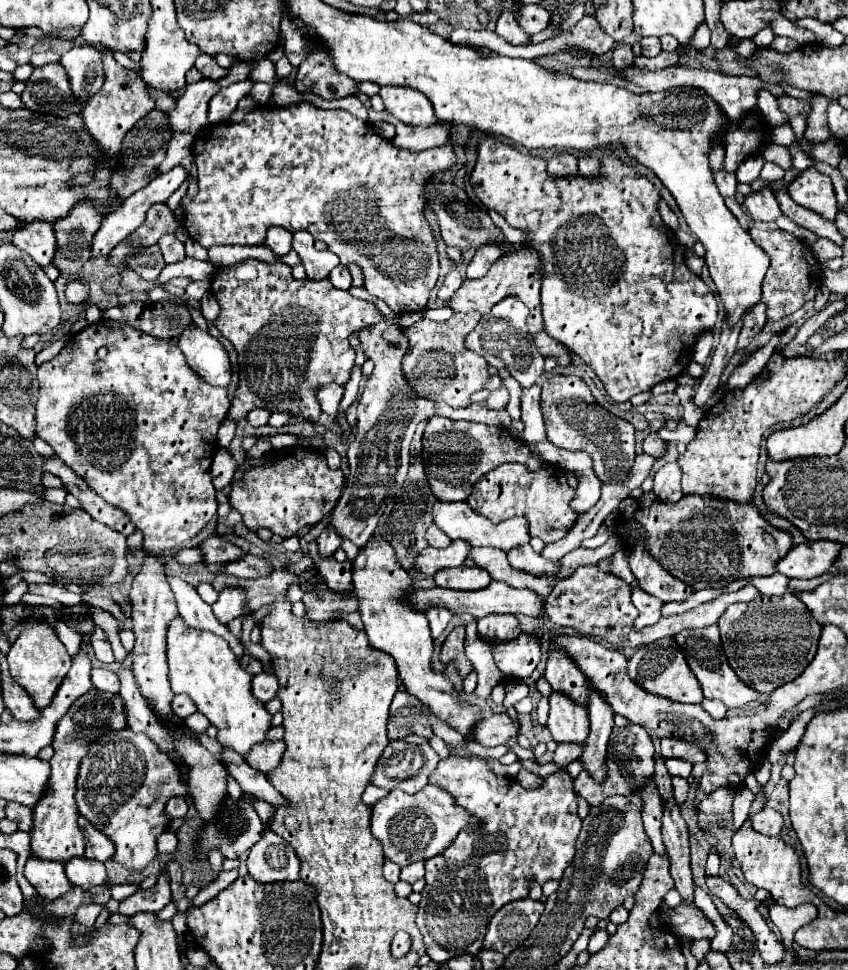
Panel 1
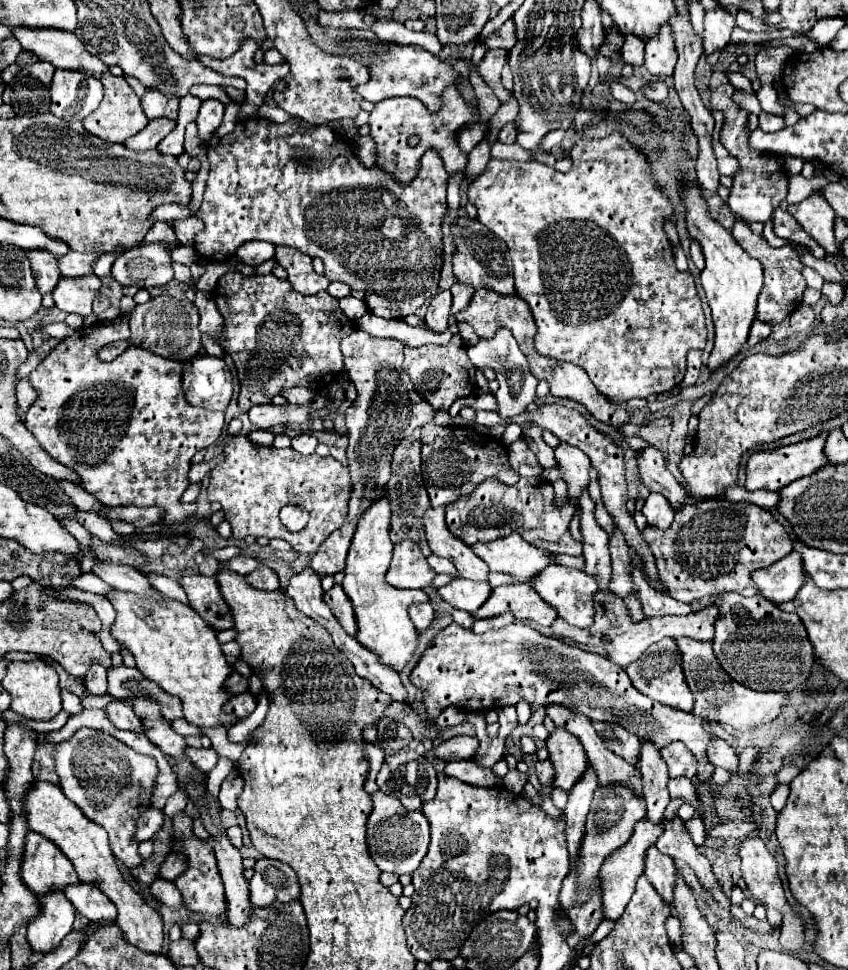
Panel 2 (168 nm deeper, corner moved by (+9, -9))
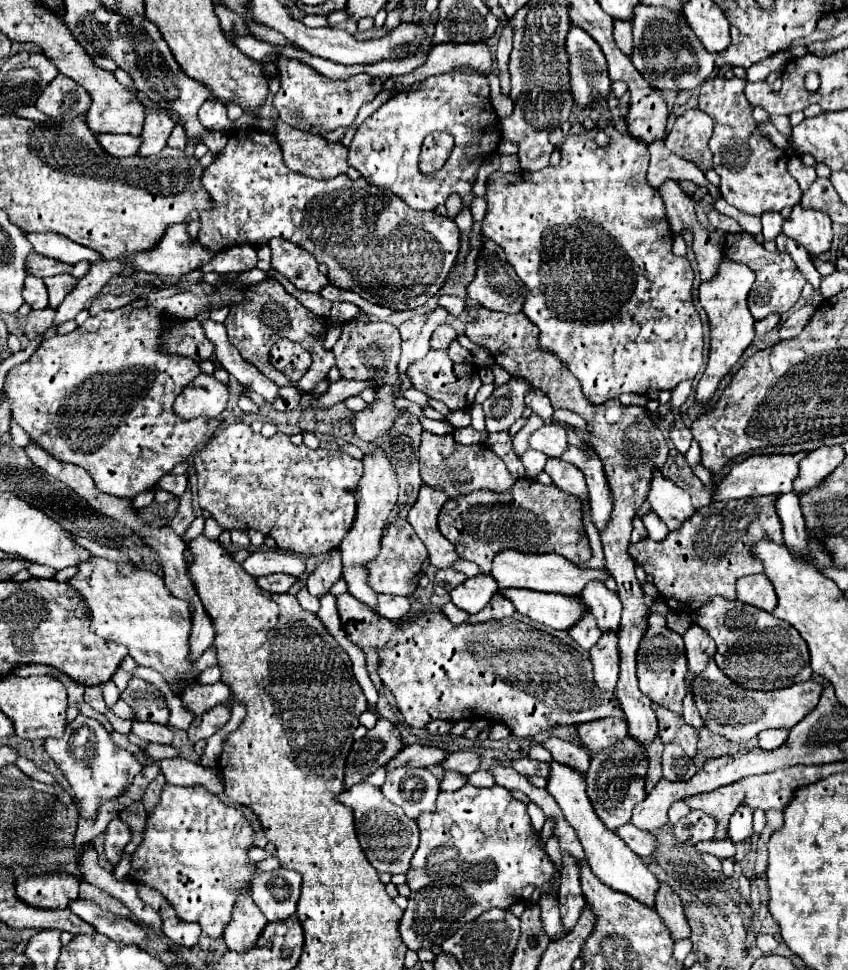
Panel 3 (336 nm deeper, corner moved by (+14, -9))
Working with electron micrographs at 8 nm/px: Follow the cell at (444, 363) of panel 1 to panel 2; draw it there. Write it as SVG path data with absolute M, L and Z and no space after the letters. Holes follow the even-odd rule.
M453 335L453 339L447 345L423 345L423 347L405 347L405 361L403 361L405 373L413 379L417 393L429 401L437 411L447 411L457 399L469 397L477 391L475 383L475 367L467 357L467 345L459 335Z

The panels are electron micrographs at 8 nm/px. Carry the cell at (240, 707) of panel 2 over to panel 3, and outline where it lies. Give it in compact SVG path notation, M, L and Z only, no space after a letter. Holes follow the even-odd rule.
M216 705L210 711L194 717L190 729L188 729L188 739L190 743L196 743L200 739L208 739L210 735L214 735L218 729L222 729L230 719L230 705Z

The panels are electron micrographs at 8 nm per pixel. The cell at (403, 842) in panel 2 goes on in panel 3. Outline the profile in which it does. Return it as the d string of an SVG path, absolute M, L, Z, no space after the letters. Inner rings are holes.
M358 783L346 789L340 797L340 803L348 805L354 809L354 819L356 819L356 833L358 841L370 861L370 865L378 873L406 873L410 867L410 859L418 849L420 843L420 831L414 819L406 817L400 807L392 805L378 787L368 785L368 783Z

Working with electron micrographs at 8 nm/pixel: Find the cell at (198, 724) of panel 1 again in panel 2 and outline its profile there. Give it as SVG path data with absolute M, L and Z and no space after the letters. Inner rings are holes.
M173 719L173 721L169 721L169 725L175 727L175 733L179 733L179 735L183 735L183 737L185 737L185 735L199 735L199 727L187 723L185 719Z

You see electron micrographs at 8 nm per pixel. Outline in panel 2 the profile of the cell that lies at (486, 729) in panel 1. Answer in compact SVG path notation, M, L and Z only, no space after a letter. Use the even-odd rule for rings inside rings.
M451 737L449 741L443 741L439 747L435 747L433 755L443 761L461 761L471 759L477 747L479 747L477 737Z

